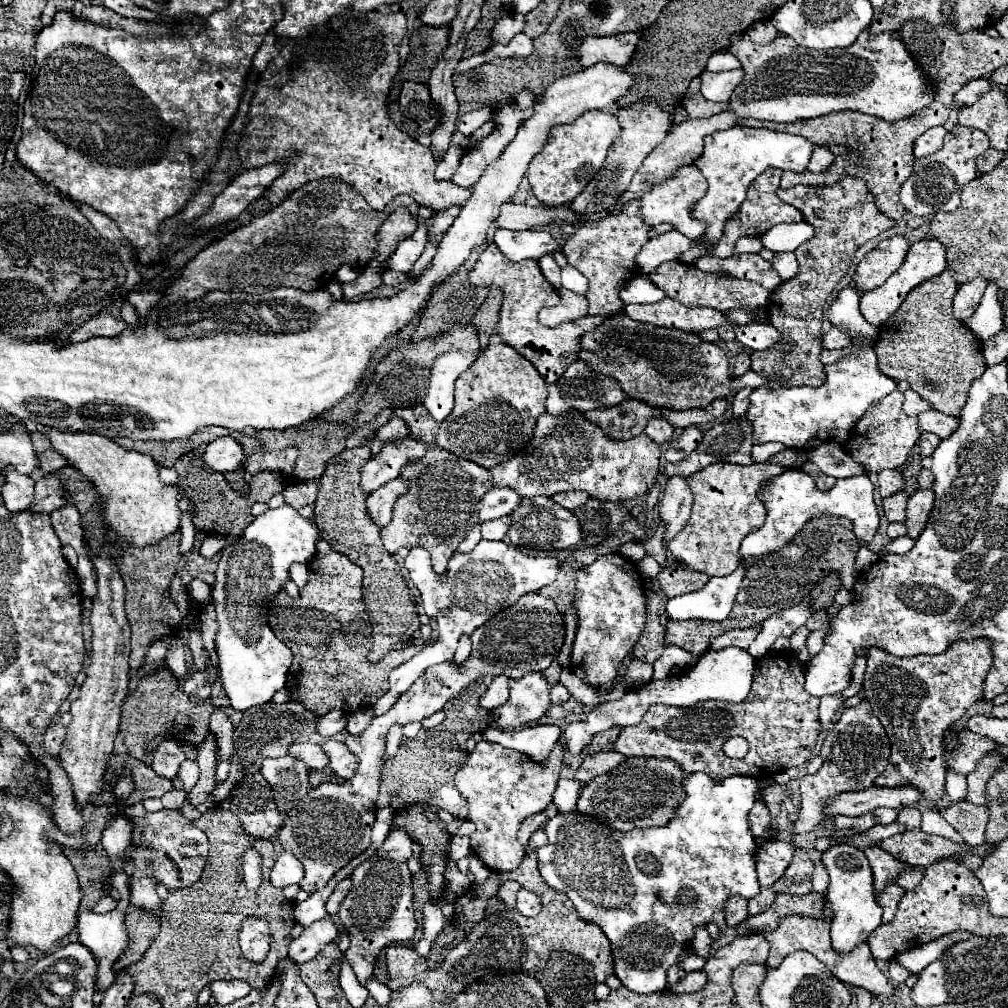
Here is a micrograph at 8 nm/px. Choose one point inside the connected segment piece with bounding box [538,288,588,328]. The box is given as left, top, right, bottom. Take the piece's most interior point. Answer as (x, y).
(572, 306)

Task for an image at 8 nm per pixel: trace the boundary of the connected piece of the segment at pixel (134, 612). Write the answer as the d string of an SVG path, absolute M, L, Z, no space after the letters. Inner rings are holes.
M174 532L174 536L166 536L166 540L160 540L158 544L152 544L146 548L128 546L124 550L124 556L118 560L118 568L120 568L120 574L126 584L126 616L128 616L130 628L132 628L130 668L138 668L138 664L142 664L142 660L146 656L146 648L154 640L158 640L162 636L176 636L180 624L182 622L186 624L186 620L182 620L182 614L178 612L178 606L172 602L170 592L168 592L174 574L180 574L184 584L188 584L192 578L202 578L210 586L214 584L218 556L206 560L198 554L198 548L204 538L206 538L206 534L198 532L192 552L186 556L180 556L180 552L178 552L180 532Z

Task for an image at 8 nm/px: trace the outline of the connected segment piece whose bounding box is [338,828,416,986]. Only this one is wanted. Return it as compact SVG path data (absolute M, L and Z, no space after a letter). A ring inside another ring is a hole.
M392 828L382 848L354 868L352 888L344 898L338 918L350 934L350 948L346 950L346 960L352 966L360 984L366 986L374 978L376 958L382 948L392 944L406 944L416 934L416 918L412 906L412 874L406 866L412 856L412 840L406 838L406 832Z

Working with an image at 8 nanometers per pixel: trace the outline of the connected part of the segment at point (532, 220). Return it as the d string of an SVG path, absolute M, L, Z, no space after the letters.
M504 202L500 206L500 214L496 218L498 228L508 228L508 230L530 230L534 226L544 226L550 222L580 222L576 214L570 212L568 206L558 206L558 208L532 208L526 204L514 204L514 202Z

